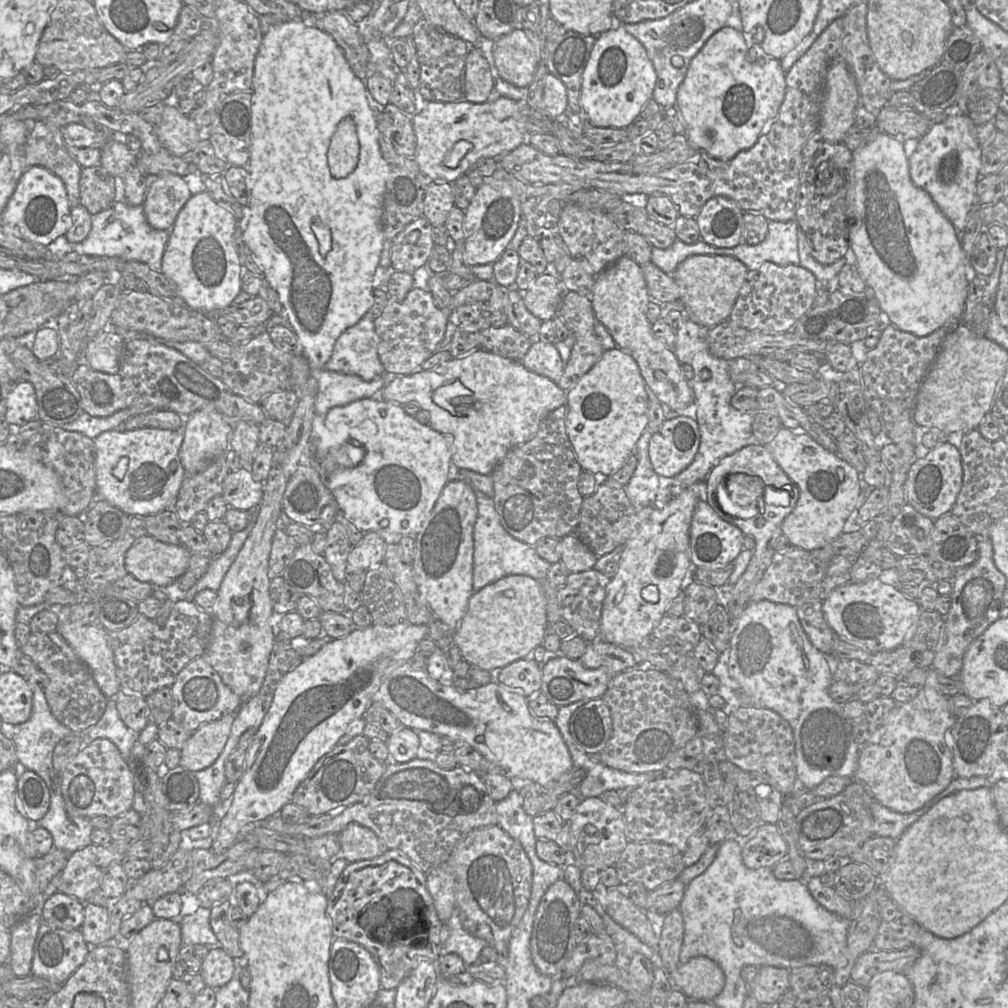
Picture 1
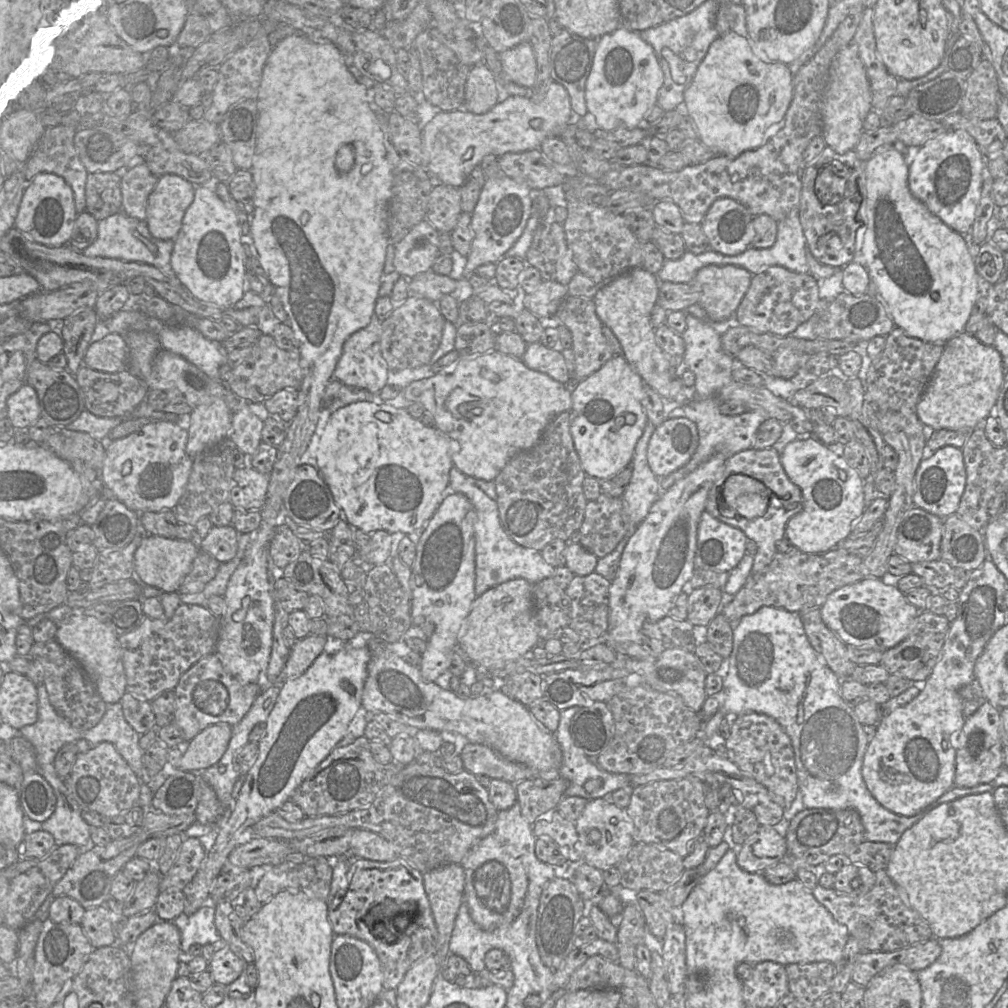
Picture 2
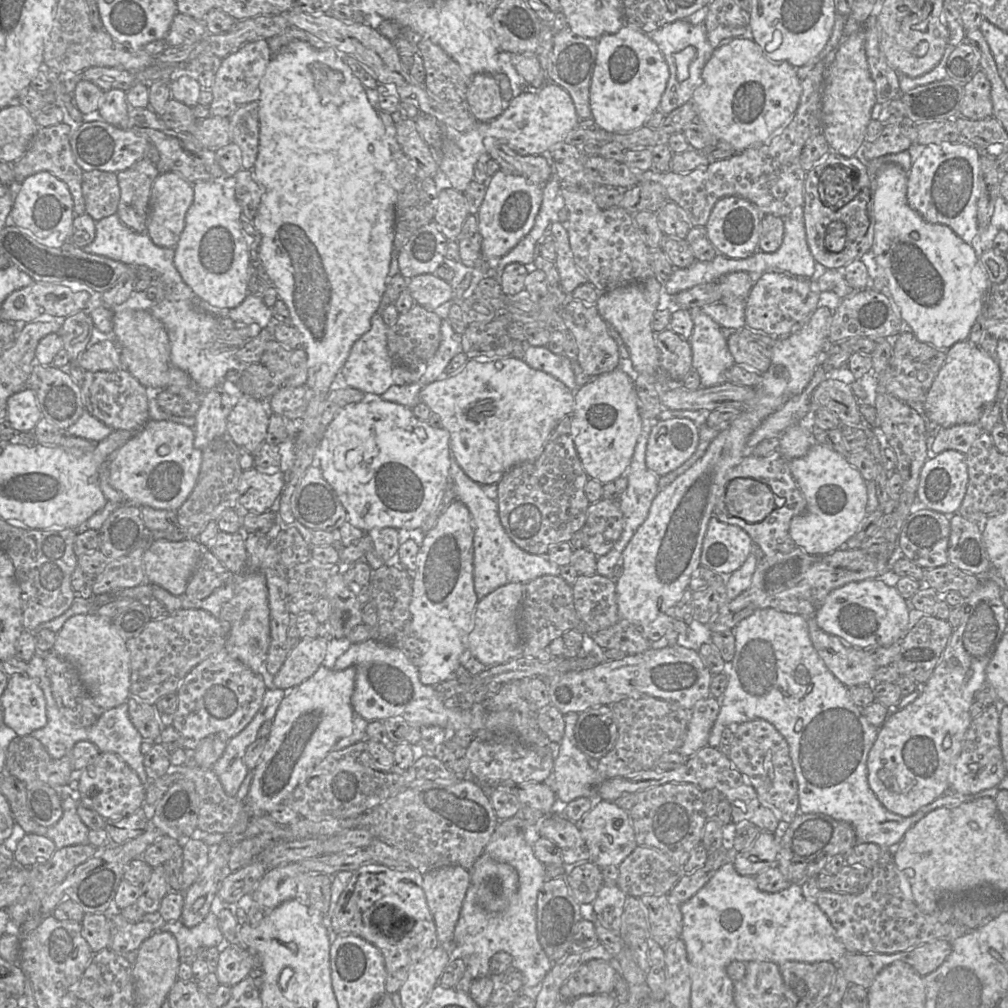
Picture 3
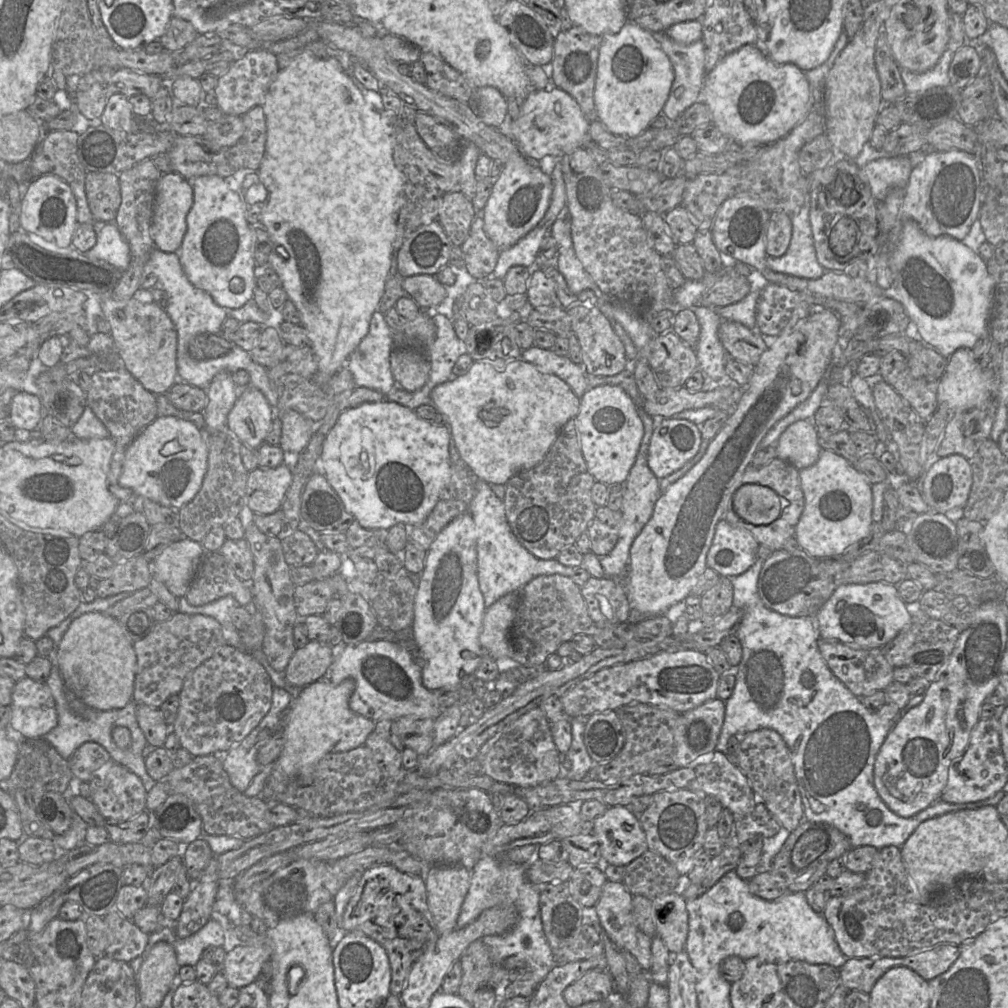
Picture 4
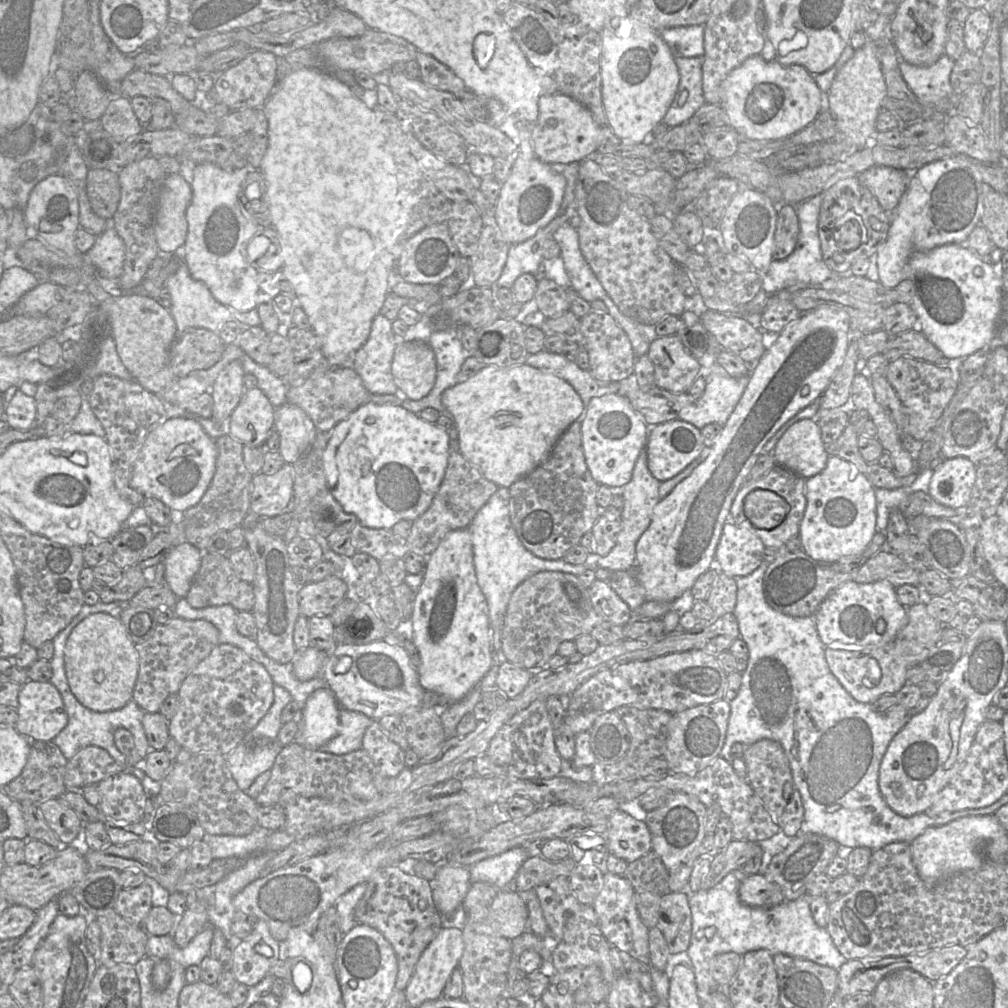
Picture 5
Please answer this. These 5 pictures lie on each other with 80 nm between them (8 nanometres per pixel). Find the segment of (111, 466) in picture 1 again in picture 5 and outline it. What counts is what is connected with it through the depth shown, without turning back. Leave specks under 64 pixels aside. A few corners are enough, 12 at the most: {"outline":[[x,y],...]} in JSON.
{"outline":[[196,420],[148,432],[130,484],[170,509],[197,504],[215,440]]}

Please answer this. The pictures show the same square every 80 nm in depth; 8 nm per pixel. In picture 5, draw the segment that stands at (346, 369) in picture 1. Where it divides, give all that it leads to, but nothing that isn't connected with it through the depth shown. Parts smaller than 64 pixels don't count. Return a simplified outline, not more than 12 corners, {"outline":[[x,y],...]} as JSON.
{"outline":[[379,313],[351,356],[370,394],[396,394],[391,366],[398,341]]}

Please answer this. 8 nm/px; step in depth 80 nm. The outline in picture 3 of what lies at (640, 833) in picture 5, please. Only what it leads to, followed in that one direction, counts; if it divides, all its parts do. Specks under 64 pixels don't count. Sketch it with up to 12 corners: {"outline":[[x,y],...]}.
{"outline":[[597,800],[578,823],[590,861],[618,867],[638,846],[629,813]]}

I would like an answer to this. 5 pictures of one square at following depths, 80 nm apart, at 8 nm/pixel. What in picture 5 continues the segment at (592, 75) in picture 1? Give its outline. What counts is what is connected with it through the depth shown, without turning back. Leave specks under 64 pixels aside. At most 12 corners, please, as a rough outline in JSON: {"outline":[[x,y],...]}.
{"outline":[[632,17],[601,31],[608,126],[642,143],[680,75],[660,33]]}

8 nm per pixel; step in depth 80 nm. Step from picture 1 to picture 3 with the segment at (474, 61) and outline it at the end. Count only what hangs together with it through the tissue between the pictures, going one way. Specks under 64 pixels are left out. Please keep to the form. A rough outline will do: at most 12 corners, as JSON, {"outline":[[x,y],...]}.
{"outline":[[493,75],[470,80],[467,107],[480,122],[504,111]]}

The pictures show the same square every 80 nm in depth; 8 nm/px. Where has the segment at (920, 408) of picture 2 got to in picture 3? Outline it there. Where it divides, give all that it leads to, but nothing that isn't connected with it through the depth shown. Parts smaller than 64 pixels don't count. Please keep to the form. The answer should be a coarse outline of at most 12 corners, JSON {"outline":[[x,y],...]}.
{"outline":[[969,340],[946,352],[923,404],[938,428],[979,423],[997,359]]}

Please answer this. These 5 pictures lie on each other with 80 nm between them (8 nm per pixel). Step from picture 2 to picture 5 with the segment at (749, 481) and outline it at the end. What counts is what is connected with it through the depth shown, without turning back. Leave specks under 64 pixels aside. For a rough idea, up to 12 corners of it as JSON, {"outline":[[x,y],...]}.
{"outline":[[755,489],[744,513],[760,529],[777,527],[790,505],[777,493]]}

